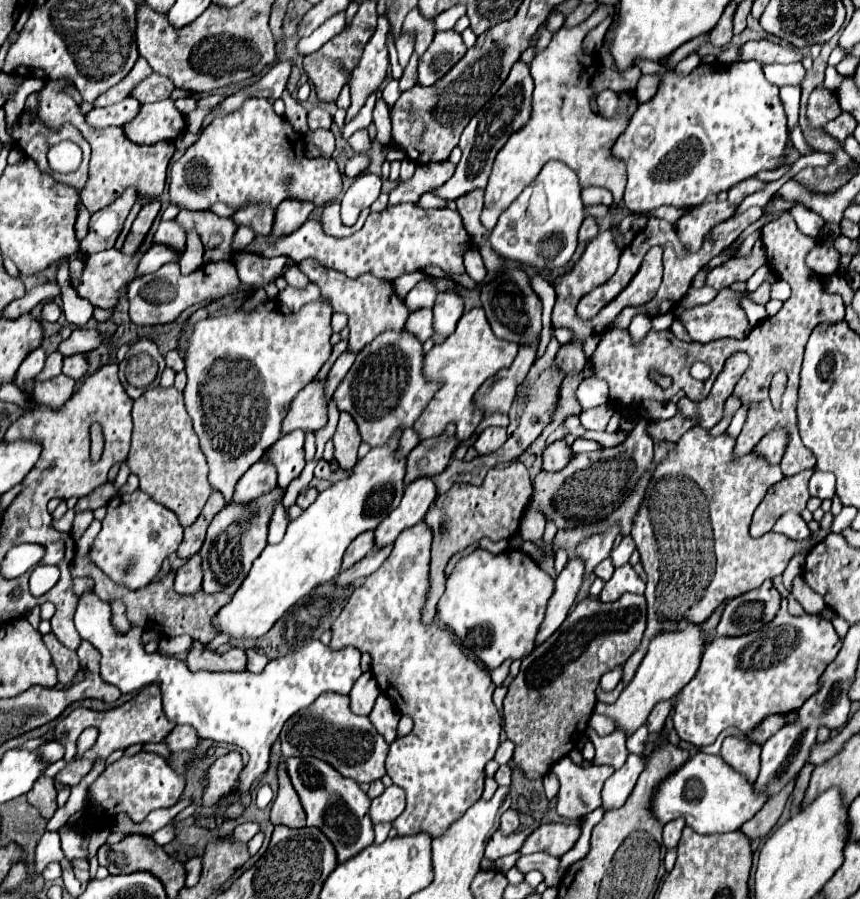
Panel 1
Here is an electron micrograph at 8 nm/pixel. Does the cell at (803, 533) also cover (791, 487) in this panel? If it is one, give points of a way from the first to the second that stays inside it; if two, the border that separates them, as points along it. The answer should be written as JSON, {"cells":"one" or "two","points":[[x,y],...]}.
{"cells":"two","points":[[771,532],[773,525],[783,513],[795,510],[801,514]]}

